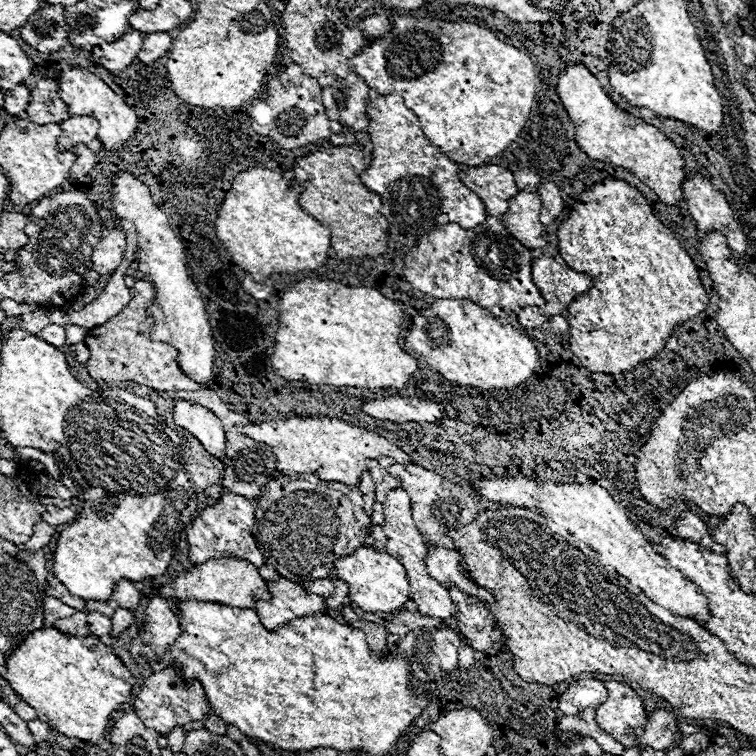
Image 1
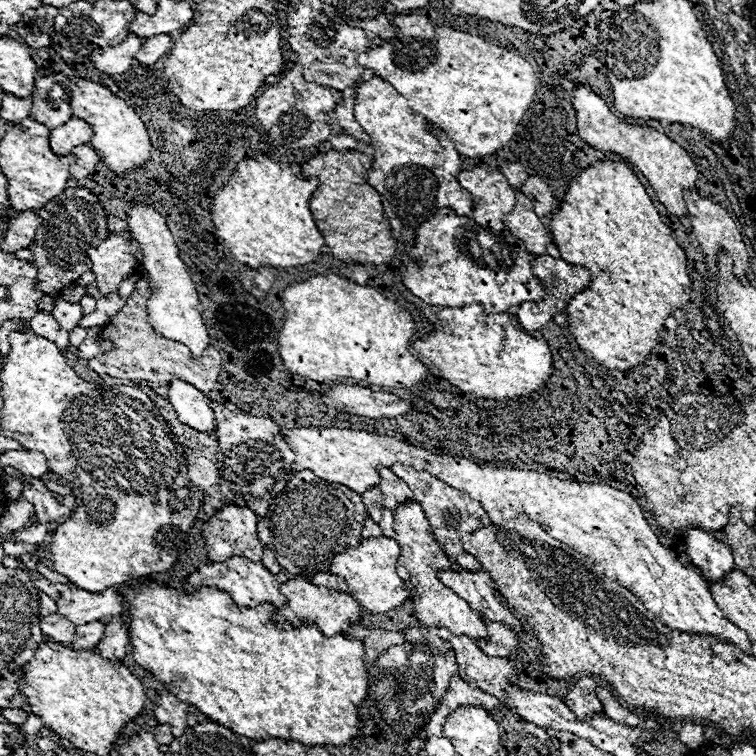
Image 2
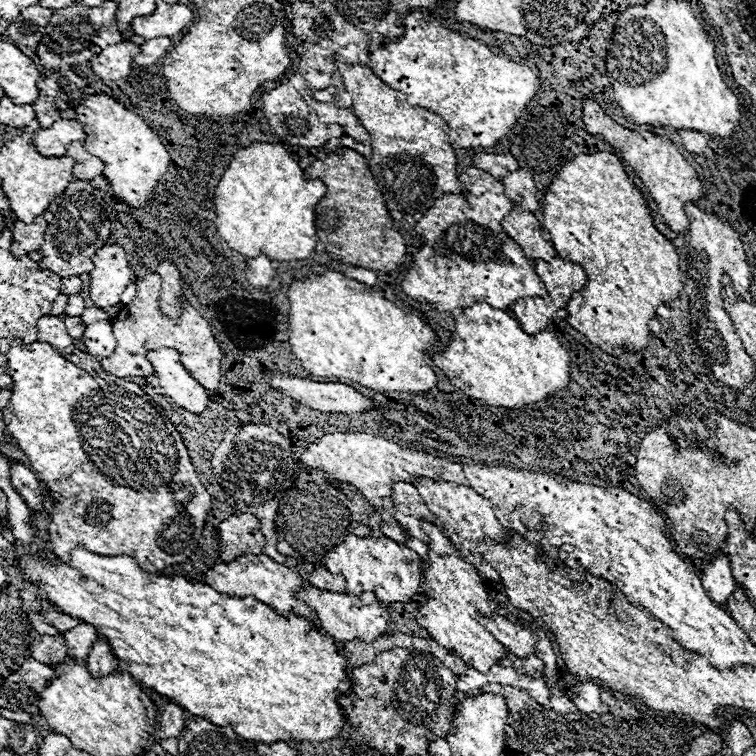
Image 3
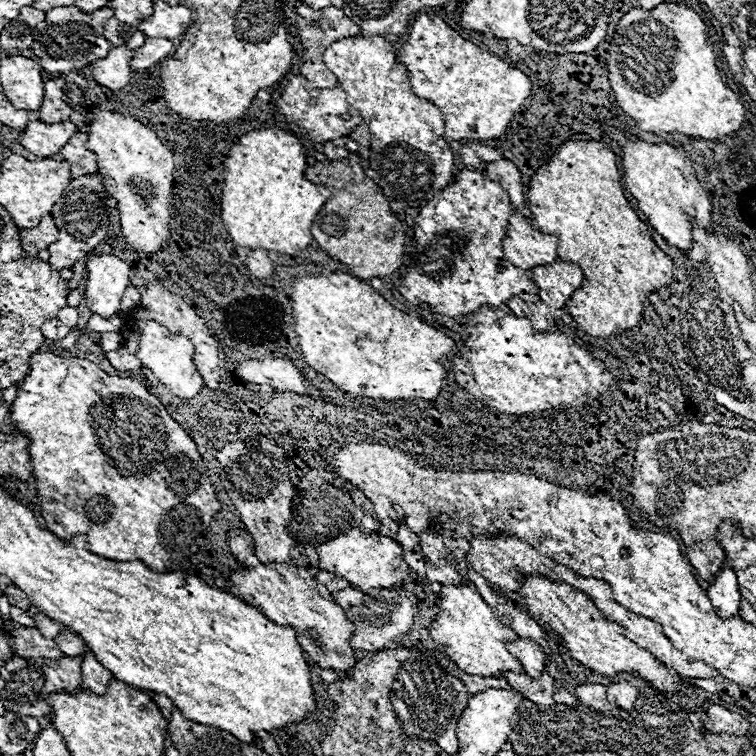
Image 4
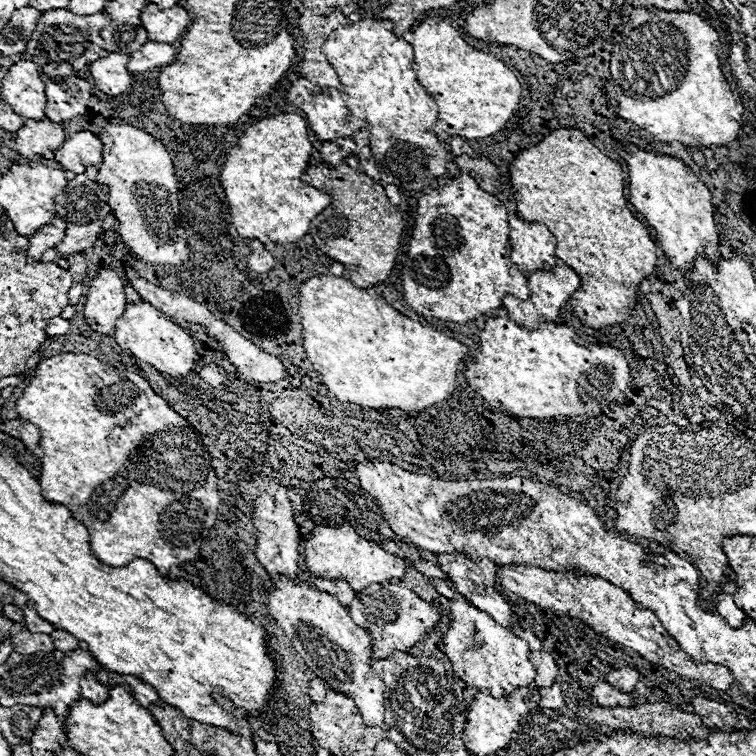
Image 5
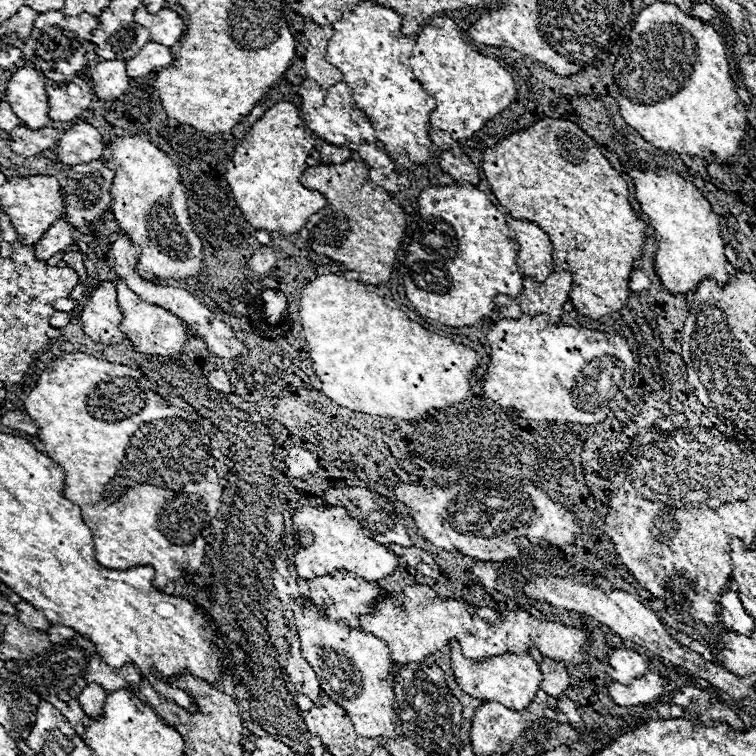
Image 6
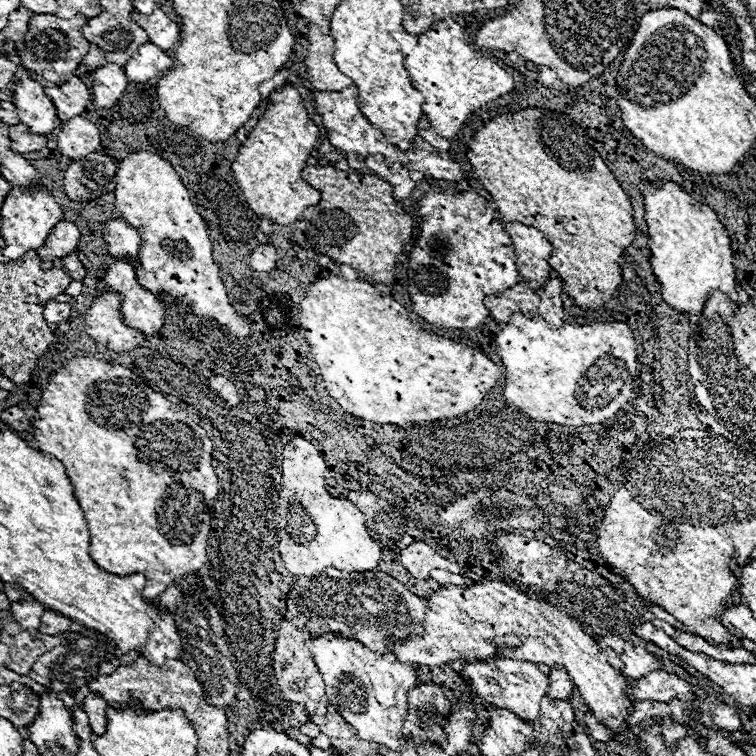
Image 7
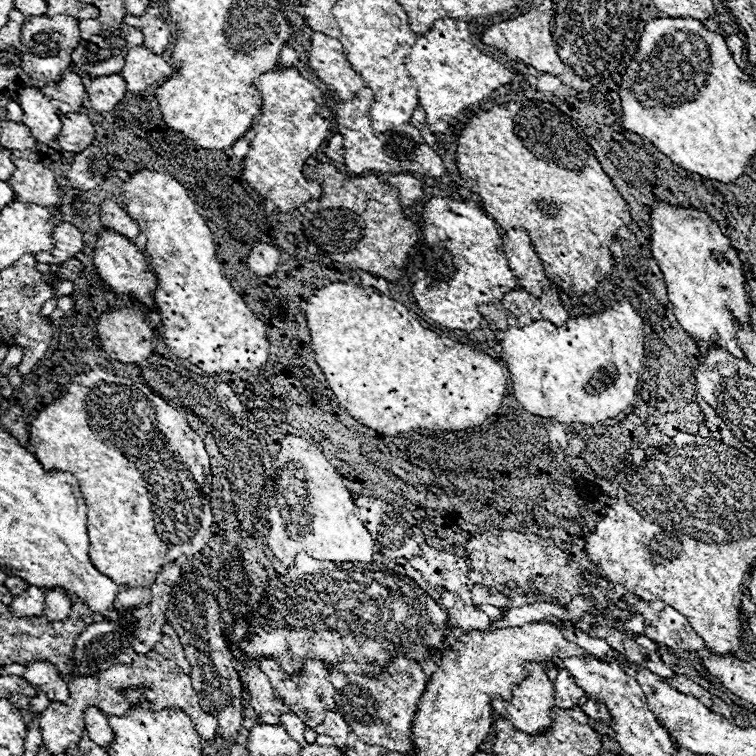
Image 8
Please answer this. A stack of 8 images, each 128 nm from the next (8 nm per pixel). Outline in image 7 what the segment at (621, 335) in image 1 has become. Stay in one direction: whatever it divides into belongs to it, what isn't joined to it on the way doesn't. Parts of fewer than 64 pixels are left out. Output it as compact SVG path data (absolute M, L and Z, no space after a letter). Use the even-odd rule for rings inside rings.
M526 108L514 114L500 114L484 124L468 144L468 162L476 180L492 196L496 212L506 222L524 222L536 226L552 242L548 264L560 276L564 292L584 308L604 306L616 294L622 282L618 258L636 236L632 204L622 186L616 182L600 154L588 144L590 136L574 124L568 126L564 114L544 108Z

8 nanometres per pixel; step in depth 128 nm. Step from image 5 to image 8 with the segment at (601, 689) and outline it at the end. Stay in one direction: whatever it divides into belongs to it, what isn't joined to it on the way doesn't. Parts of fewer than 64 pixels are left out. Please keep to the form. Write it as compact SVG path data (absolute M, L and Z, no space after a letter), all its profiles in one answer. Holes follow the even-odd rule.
M676 674L674 678L670 678L670 680L666 680L672 688L676 688L676 690L680 690L682 694L688 694L688 696L694 696L694 698L698 698L700 702L704 702L704 706L712 706L712 694L708 692L708 690L704 690L700 684L696 684L696 682L692 682L688 676L684 676L684 674Z

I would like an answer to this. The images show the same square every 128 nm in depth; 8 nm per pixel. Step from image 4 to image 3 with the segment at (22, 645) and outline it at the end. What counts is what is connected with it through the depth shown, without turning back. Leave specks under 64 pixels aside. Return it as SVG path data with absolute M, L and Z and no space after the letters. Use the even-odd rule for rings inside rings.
M34 634L30 644L30 654L38 662L44 664L58 664L62 658L68 656L66 644L62 636L46 636L46 634Z

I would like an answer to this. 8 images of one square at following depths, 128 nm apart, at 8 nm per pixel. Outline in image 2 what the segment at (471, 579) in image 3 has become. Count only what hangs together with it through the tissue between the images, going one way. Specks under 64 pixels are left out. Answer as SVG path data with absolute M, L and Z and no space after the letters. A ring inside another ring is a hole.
M406 502L406 504L402 504L394 510L394 532L396 532L396 542L402 548L400 562L398 562L400 578L404 578L404 584L408 586L410 598L414 602L416 618L424 626L444 626L454 636L464 634L464 636L468 636L476 642L482 640L482 638L488 638L486 626L480 620L480 616L466 604L466 600L456 596L448 586L444 586L440 582L438 572L448 570L448 566L452 566L454 562L440 548L440 544L434 540L430 524L428 524L422 508L418 506L418 502Z

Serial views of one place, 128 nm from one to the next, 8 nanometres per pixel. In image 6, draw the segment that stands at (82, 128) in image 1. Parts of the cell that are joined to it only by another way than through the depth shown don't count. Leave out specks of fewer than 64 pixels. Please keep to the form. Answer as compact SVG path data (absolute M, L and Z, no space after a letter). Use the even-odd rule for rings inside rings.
M20 124L14 132L10 132L10 148L16 154L22 156L34 156L40 154L42 150L48 150L50 146L54 146L60 138L60 132L46 126L42 130L30 130L24 124Z

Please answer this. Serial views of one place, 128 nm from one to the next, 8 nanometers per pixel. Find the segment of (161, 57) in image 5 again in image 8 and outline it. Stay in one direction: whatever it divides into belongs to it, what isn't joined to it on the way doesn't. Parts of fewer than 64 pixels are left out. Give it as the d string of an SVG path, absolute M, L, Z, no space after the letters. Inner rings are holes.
M146 46L132 48L124 60L126 62L120 76L124 76L128 92L142 92L148 86L170 78L174 72L174 68L166 60L162 60Z

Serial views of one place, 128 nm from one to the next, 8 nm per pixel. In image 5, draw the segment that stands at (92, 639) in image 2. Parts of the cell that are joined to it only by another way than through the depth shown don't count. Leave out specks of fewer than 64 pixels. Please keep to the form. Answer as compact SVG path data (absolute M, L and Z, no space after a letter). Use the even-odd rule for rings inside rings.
M54 630L54 632L50 634L50 638L52 638L54 646L60 648L62 652L68 652L68 650L76 650L76 648L78 648L78 640L72 638L72 634L68 634L68 632L64 632L64 630Z

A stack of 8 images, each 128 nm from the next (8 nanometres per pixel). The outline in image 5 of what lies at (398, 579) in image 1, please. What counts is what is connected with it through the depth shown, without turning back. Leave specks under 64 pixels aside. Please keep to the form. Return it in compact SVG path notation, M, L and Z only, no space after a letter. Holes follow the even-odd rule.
M346 520L340 524L322 524L316 526L316 530L308 530L308 538L304 538L304 564L312 576L344 578L358 592L374 582L382 584L386 580L402 578L406 570L406 562L402 558L384 552L378 542L360 538Z

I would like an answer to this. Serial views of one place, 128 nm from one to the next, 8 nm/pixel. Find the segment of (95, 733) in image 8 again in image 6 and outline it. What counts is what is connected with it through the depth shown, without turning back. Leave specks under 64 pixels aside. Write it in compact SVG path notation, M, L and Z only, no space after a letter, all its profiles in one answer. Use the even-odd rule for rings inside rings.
M90 684L80 692L78 702L80 702L82 710L86 712L86 716L96 720L98 716L102 716L102 708L104 708L104 702L106 702L106 690L98 684Z

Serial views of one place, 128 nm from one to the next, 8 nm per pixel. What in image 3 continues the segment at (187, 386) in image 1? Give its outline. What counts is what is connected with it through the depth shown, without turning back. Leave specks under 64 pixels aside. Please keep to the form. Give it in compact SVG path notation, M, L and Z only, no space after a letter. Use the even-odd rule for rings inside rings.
M148 274L138 282L138 294L132 304L124 306L115 316L112 322L112 330L116 336L116 350L108 358L104 358L100 364L102 368L118 378L126 376L154 376L152 364L146 360L146 350L156 350L156 348L176 348L182 352L182 364L184 368L206 388L206 390L216 390L220 384L220 368L222 362L222 350L218 342L214 340L208 322L200 316L196 308L192 308L188 302L184 302L184 310L178 318L178 322L166 318L158 306L160 302L160 292L162 292L162 278L158 274Z

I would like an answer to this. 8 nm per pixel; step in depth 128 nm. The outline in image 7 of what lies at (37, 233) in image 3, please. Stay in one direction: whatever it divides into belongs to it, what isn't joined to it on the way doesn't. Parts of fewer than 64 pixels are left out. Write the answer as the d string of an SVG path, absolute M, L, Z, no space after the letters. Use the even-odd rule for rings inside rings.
M58 222L56 228L52 230L52 234L48 236L48 242L36 252L42 262L52 262L56 258L64 258L68 256L70 252L76 252L78 248L78 242L80 242L80 230L76 224L72 222Z

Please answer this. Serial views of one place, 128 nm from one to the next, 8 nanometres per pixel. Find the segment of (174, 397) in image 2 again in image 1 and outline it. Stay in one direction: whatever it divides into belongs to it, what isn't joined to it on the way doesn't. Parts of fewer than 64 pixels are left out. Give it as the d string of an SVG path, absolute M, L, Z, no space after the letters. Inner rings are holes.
M174 400L174 422L194 434L212 456L224 458L226 440L222 422L208 408L190 400Z

